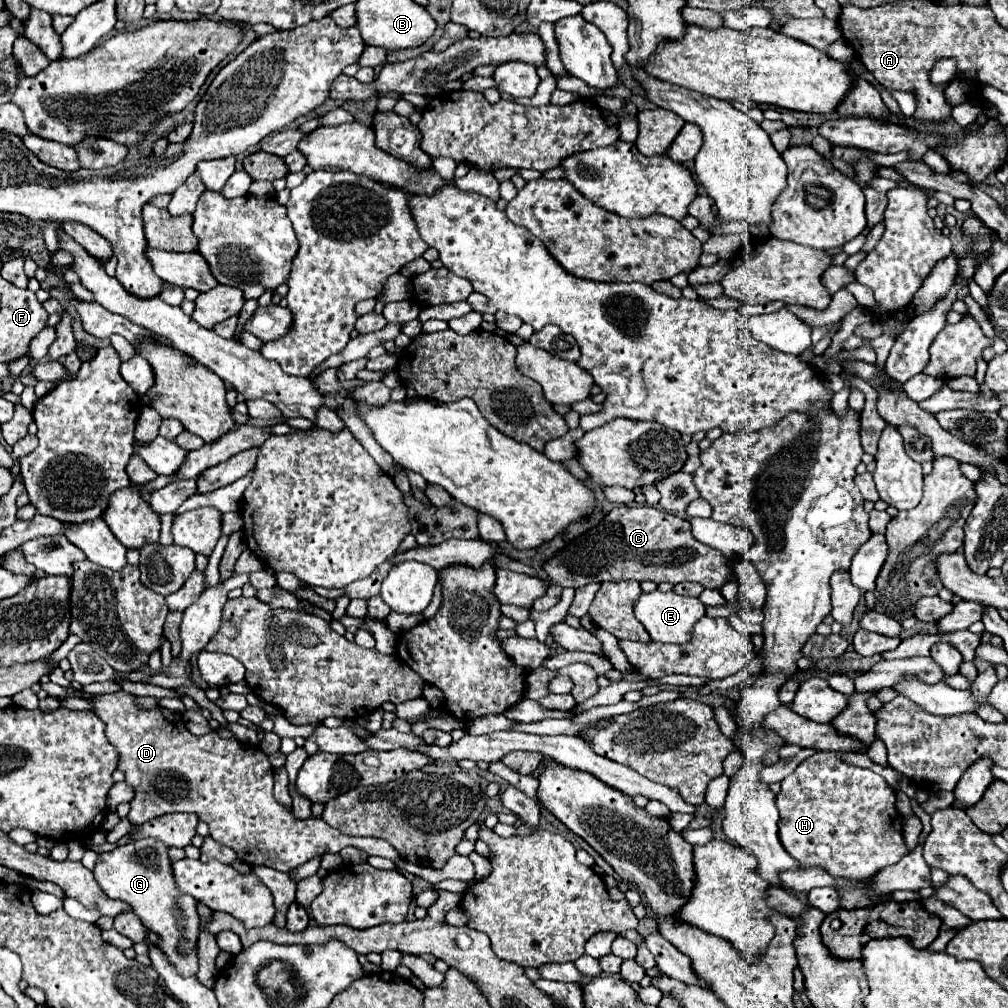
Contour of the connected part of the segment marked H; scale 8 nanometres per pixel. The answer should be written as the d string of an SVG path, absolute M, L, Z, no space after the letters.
M817 752L797 766L793 774L789 774L781 782L781 792L777 794L777 806L781 812L779 820L779 840L789 854L799 860L799 866L821 866L835 878L845 878L851 882L849 888L833 886L839 892L839 908L855 910L879 904L885 894L873 894L867 888L867 882L881 872L885 866L899 862L907 856L909 848L905 846L901 816L895 806L895 790L875 772L847 764L833 752Z

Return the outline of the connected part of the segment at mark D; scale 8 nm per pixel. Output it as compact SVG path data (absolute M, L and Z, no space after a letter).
M117 692L103 694L95 698L95 714L107 724L107 738L119 750L121 760L119 768L125 772L127 784L135 788L135 798L131 800L129 822L145 824L151 818L169 814L169 812L193 812L199 820L209 824L213 838L229 846L237 852L237 858L249 866L267 866L279 872L291 872L311 860L317 854L325 852L341 852L347 846L357 846L371 856L383 856L397 862L401 856L397 850L379 838L353 838L335 828L331 828L325 820L299 820L285 806L281 806L273 796L273 766L267 754L259 746L243 744L237 740L221 738L217 732L209 732L205 736L195 736L185 728L183 718L177 712L167 708L155 710L139 710L133 704L133 694Z

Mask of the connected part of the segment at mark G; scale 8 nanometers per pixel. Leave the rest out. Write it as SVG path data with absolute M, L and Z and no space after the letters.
M139 838L133 840L125 846L117 846L111 852L99 854L97 864L95 864L95 880L99 882L99 886L103 888L103 892L107 896L113 896L115 900L123 900L127 902L133 910L141 910L141 924L143 928L147 928L149 932L159 936L159 950L165 952L167 960L171 960L171 964L177 968L177 972L181 976L195 976L197 968L199 968L199 960L197 960L197 938L199 938L199 914L197 914L197 900L193 896L187 896L185 892L181 892L173 880L173 872L171 872L171 860L167 854L169 846L163 844L161 840L155 838Z

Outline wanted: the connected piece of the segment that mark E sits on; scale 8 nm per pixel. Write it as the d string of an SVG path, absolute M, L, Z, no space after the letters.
M653 590L649 594L641 594L637 602L633 604L635 618L645 626L649 632L651 640L663 642L663 644L683 644L691 638L691 628L693 624L705 616L705 606L701 604L699 598L687 598L679 596L677 592L659 592Z

